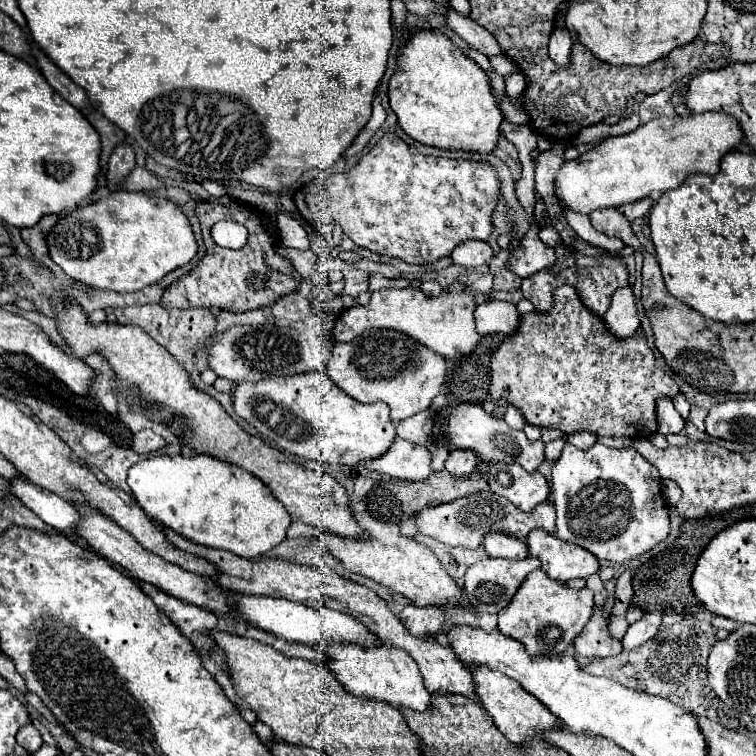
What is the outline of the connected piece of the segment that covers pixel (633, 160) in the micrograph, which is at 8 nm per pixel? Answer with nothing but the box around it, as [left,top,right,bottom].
[556,112,744,214]

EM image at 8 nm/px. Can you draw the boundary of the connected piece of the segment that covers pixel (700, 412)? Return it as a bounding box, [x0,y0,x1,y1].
[688,398,708,430]

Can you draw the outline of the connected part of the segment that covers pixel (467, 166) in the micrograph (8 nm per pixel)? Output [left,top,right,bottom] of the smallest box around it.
[322,134,500,266]

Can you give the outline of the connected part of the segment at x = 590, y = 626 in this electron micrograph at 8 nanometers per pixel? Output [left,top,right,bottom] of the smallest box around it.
[574,606,622,658]

